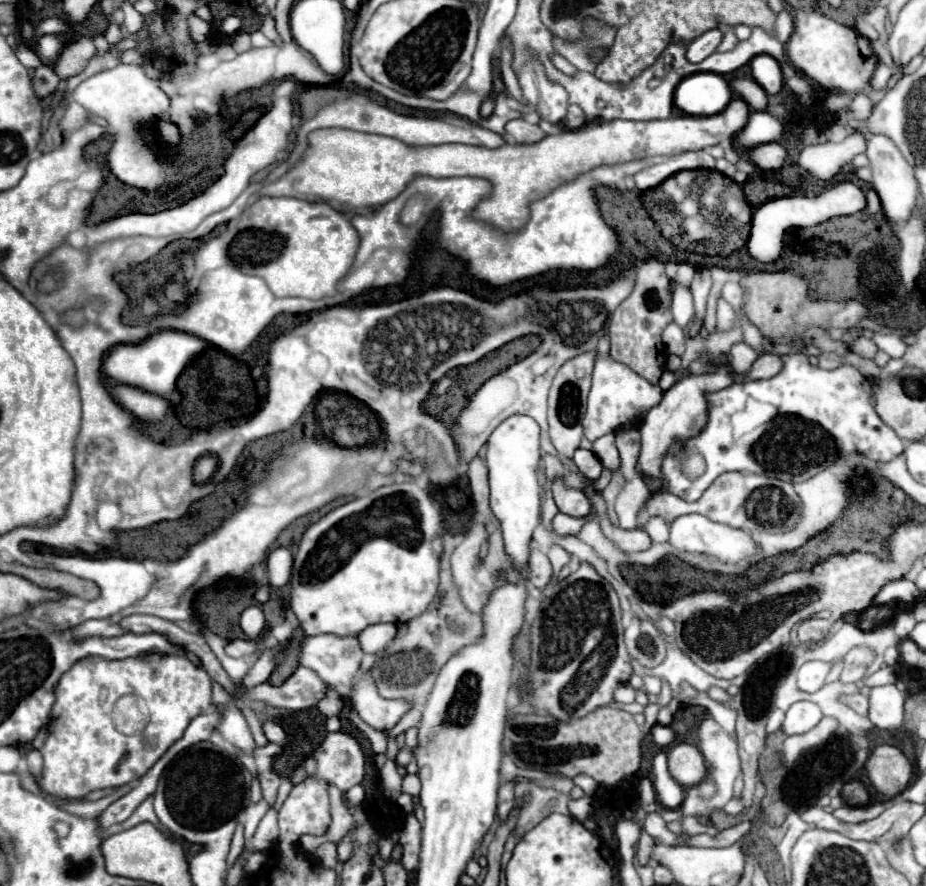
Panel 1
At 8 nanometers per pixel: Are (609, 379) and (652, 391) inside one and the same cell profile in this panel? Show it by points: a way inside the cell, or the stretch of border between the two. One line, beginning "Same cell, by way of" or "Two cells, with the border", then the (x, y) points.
Same cell, by way of (625, 393)

